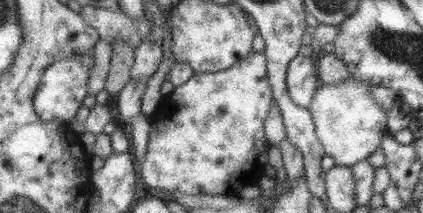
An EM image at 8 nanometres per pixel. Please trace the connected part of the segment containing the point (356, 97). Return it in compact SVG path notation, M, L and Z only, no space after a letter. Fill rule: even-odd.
M347 78L339 83L323 84L314 91L306 107L315 124L315 136L324 148L324 155L333 158L335 166L351 165L366 160L381 142L386 129L386 113L369 91L365 80Z

